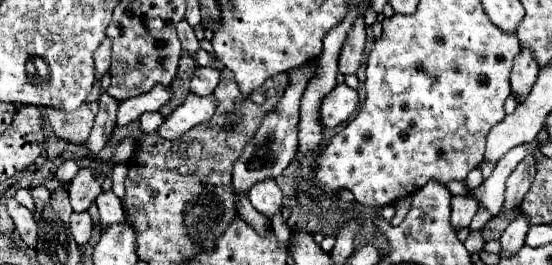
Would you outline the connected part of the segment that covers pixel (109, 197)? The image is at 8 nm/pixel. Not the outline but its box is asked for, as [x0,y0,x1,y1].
[95,190,125,228]

